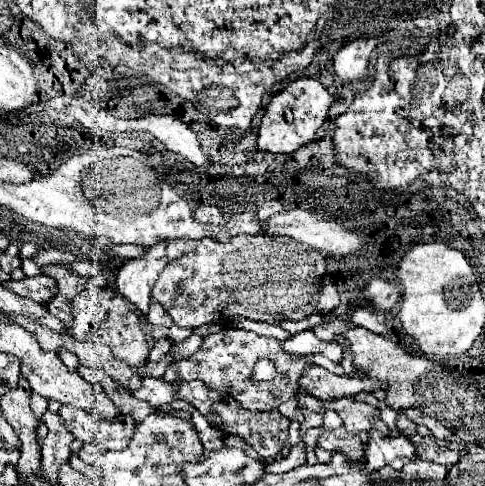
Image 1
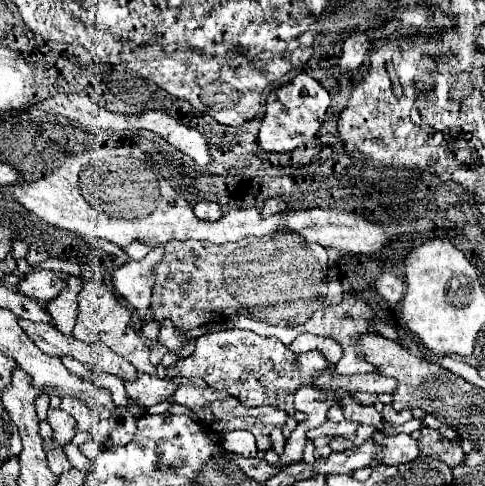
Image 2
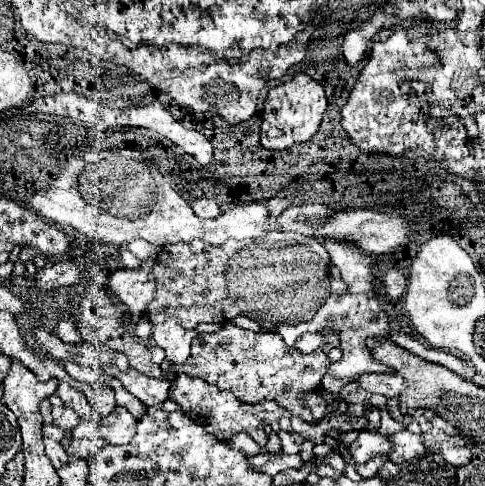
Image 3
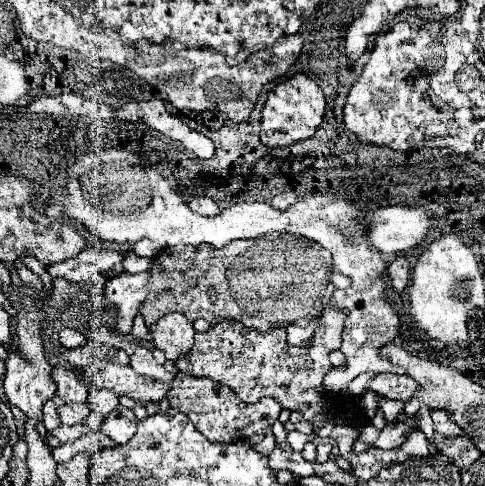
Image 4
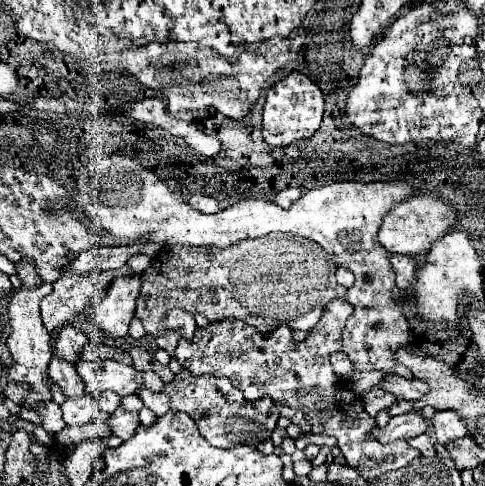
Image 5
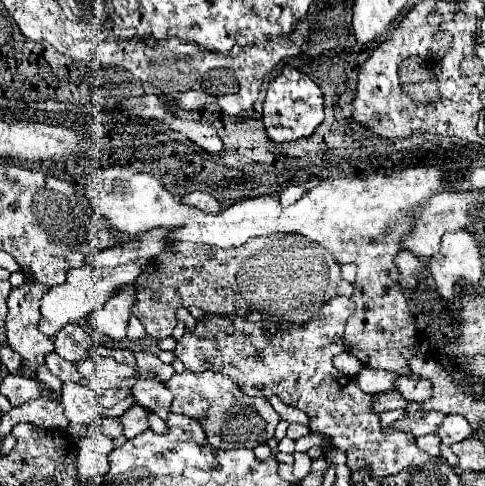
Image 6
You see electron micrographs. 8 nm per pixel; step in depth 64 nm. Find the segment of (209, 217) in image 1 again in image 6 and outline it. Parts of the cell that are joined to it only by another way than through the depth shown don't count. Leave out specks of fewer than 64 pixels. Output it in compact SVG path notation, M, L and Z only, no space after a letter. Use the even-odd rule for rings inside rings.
M192 192L192 194L186 194L186 196L182 198L182 204L200 208L200 210L204 210L206 214L220 214L220 212L222 212L218 200L216 200L212 194L206 194L206 192Z

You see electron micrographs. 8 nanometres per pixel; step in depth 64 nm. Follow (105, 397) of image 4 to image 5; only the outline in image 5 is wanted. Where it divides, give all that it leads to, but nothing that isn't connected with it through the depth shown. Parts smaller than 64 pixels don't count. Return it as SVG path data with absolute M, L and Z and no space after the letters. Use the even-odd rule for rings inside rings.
M108 390L108 392L102 392L102 394L98 396L98 408L100 408L100 410L104 410L104 412L114 412L118 406L120 406L120 396L118 396L116 392Z

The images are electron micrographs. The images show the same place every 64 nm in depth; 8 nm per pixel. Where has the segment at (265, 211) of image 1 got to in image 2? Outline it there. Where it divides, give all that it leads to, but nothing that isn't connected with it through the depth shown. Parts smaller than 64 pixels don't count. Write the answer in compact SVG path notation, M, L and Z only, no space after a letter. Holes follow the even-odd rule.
M276 198L268 199L261 208L262 216L268 217L280 213L285 210L285 208L286 202Z

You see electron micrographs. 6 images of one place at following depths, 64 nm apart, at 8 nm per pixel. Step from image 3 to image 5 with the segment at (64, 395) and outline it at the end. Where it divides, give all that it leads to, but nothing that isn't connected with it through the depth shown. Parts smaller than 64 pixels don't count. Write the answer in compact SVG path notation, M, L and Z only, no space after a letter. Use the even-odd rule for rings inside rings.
M52 358L48 364L48 376L56 380L56 384L62 388L64 394L68 396L84 394L84 380L78 376L74 364L60 358Z

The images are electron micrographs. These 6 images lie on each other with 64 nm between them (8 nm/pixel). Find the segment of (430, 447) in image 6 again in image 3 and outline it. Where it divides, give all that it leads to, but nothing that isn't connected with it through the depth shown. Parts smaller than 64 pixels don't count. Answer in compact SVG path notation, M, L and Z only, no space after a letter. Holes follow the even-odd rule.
M402 430L398 434L392 436L394 446L388 452L388 458L392 462L400 462L400 460L410 460L410 458L418 458L426 454L424 442L422 442L422 434L412 434L410 430Z

